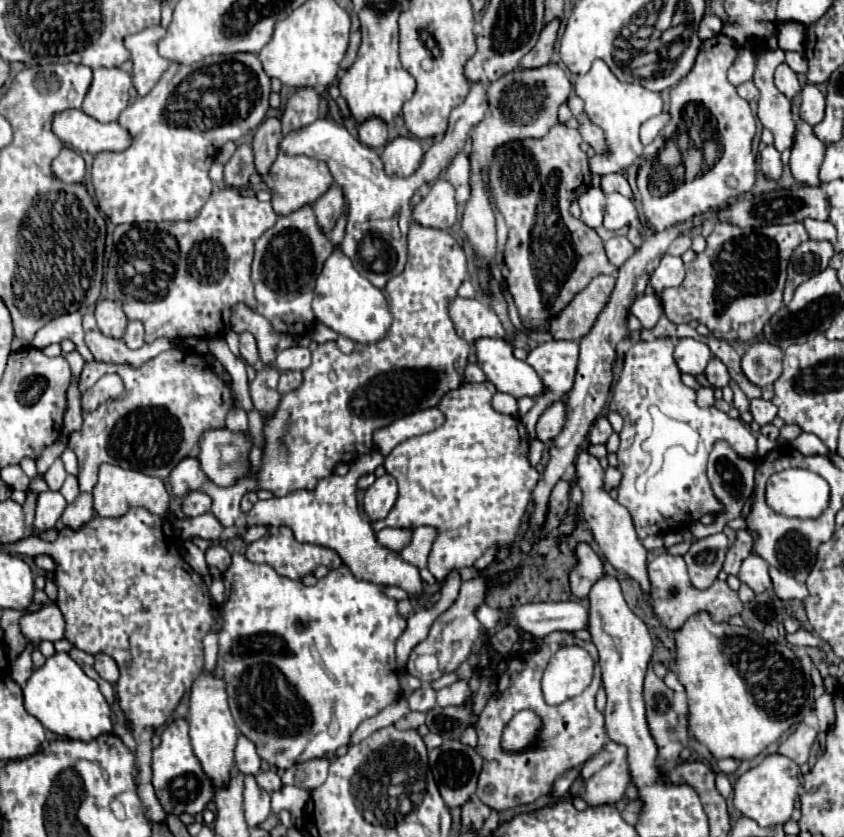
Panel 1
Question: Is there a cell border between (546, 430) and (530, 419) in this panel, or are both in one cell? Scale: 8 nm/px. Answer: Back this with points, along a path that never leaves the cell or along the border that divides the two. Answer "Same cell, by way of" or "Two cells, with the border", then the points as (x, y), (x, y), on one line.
Two cells, with the border (537, 438), (536, 426), (538, 419), (541, 417), (541, 414), (543, 414), (543, 412), (550, 405), (553, 405), (553, 402), (565, 398)

